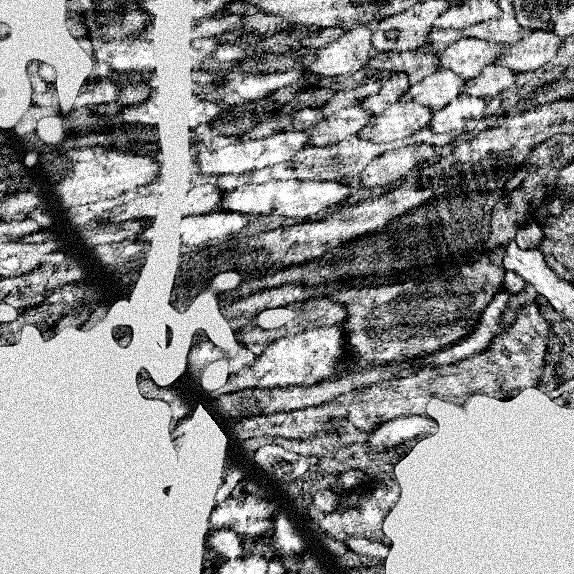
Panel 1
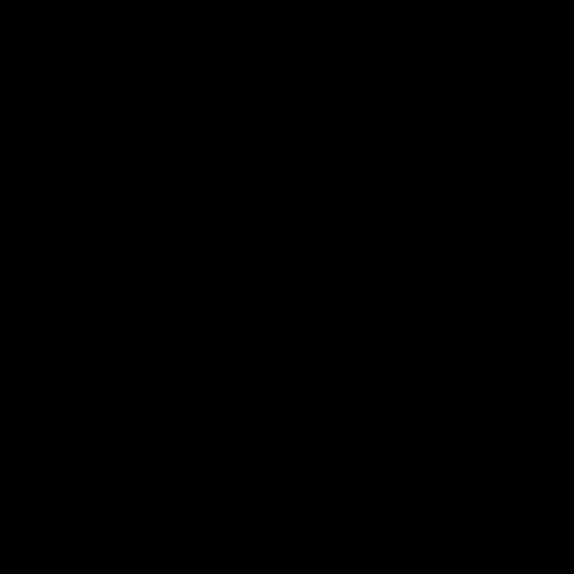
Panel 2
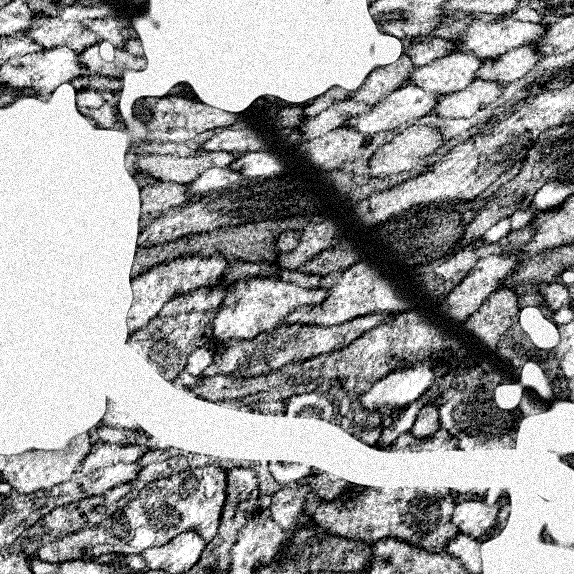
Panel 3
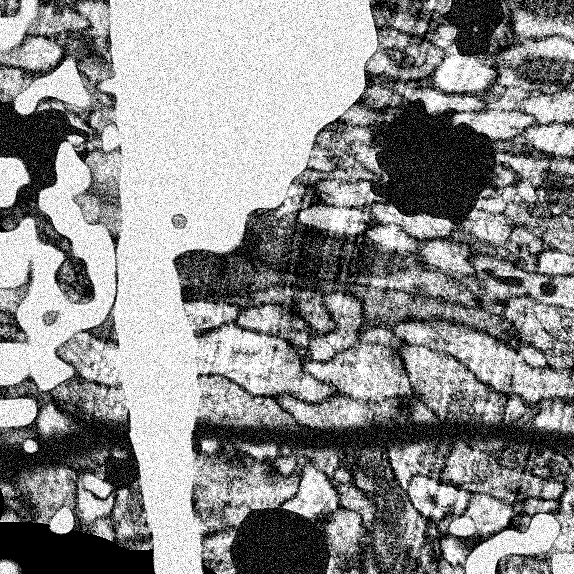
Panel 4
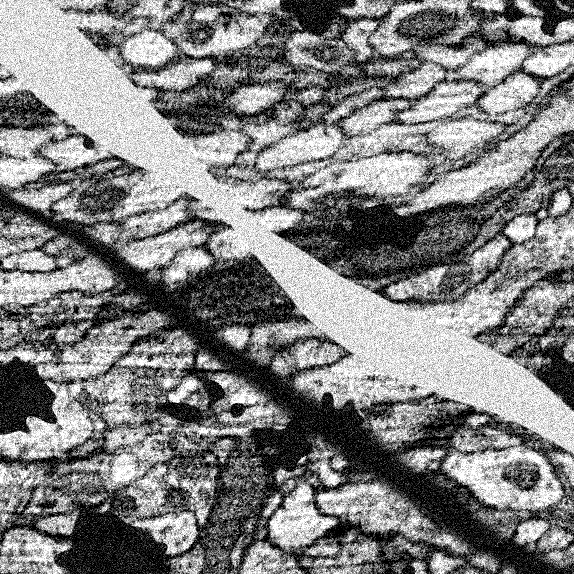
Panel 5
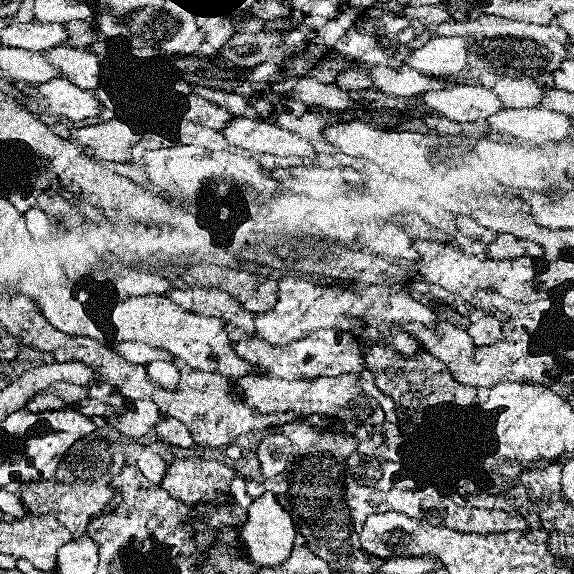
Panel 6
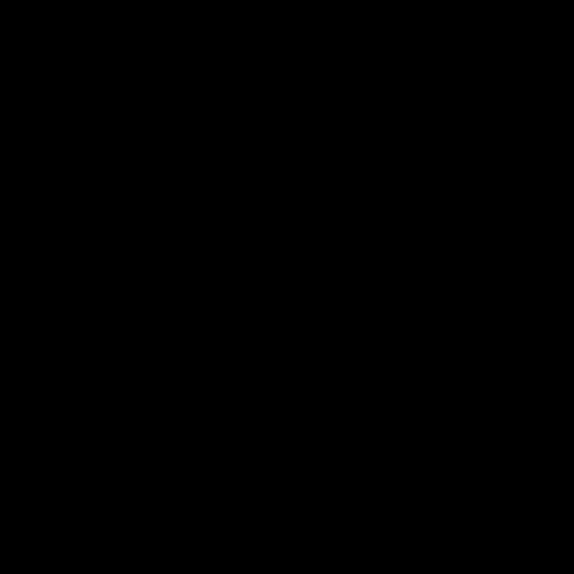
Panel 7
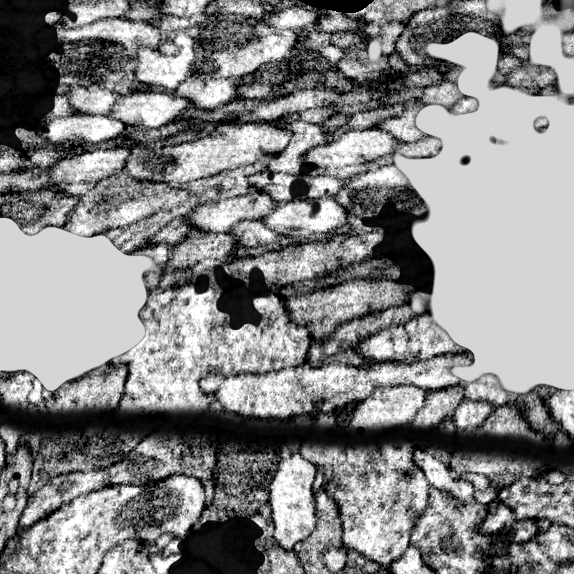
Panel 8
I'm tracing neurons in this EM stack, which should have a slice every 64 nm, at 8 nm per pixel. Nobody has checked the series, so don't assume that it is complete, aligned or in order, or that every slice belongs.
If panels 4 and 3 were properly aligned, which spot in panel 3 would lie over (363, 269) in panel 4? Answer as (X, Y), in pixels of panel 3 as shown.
(261, 206)

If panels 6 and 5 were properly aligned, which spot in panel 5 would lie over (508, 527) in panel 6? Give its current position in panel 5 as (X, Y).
(47, 530)

